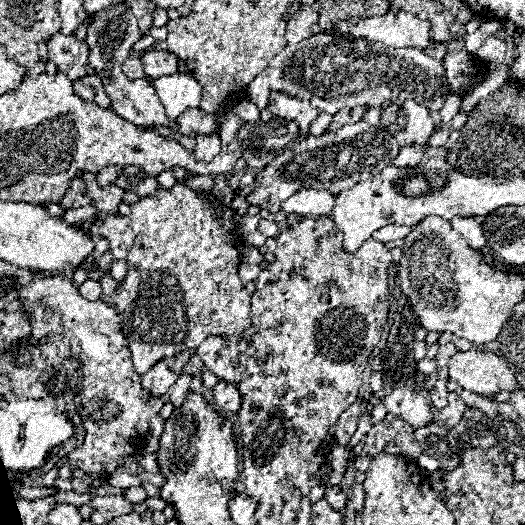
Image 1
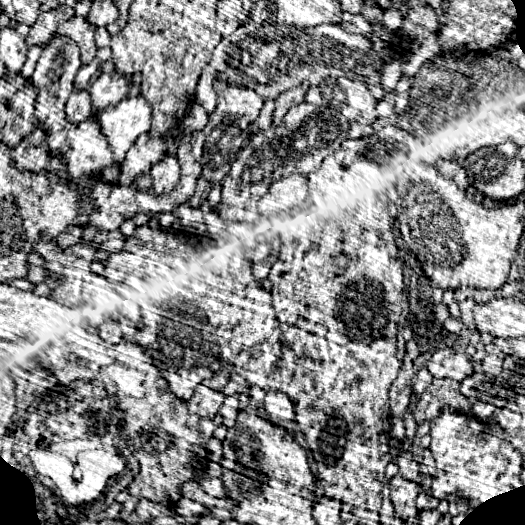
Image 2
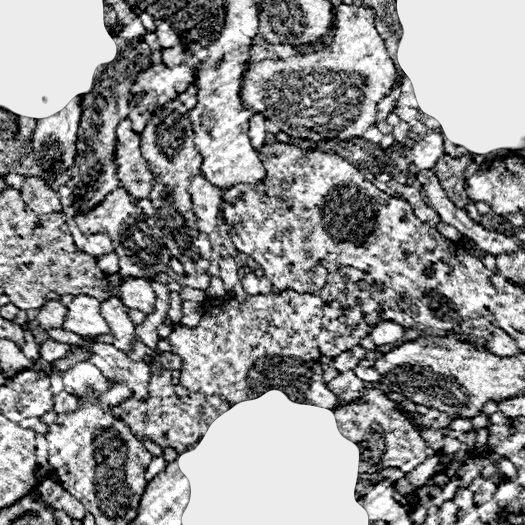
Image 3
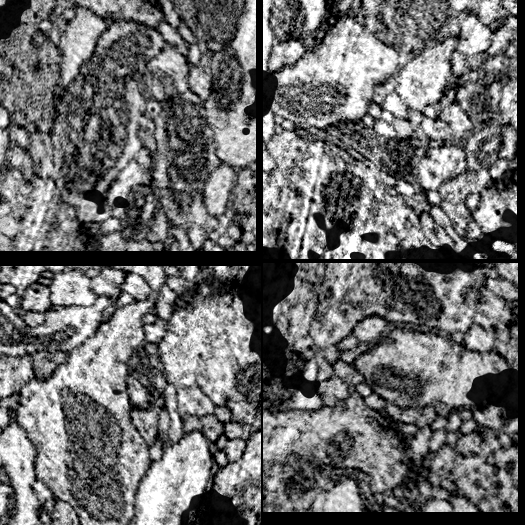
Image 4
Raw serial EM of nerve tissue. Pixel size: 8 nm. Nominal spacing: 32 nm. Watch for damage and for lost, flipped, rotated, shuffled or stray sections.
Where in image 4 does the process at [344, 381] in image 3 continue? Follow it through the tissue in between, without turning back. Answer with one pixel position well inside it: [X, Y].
[333, 391]

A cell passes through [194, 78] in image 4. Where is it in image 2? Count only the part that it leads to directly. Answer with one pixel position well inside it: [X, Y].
[359, 131]

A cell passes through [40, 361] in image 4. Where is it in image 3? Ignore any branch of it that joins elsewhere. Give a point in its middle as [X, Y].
[65, 403]

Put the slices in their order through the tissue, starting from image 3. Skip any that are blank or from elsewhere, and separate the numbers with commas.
3, 2, 1, 4

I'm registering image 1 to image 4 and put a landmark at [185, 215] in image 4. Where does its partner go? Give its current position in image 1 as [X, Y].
[278, 178]

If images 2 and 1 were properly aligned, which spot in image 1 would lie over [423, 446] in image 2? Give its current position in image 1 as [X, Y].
[356, 482]

